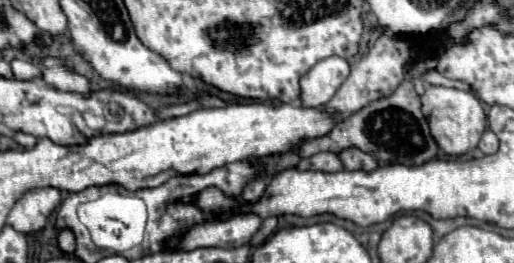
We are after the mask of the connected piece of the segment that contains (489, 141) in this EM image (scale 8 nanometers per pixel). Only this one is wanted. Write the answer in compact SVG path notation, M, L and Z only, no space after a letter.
M486 129L484 135L482 135L482 139L480 139L480 143L478 143L478 149L480 149L484 155L496 153L496 151L498 151L498 137L496 137L490 129Z

